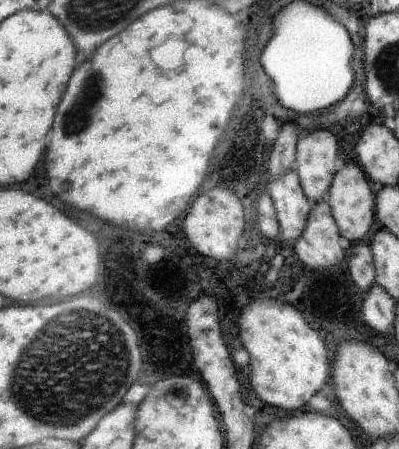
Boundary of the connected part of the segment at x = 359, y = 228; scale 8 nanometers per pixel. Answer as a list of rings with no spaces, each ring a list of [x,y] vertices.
[[[351,163],[351,166],[343,166],[333,174],[329,188],[327,190],[326,203],[329,205],[331,216],[339,229],[340,236],[348,240],[351,244],[363,242],[373,220],[374,214],[374,194],[367,184],[365,174],[358,165]]]

